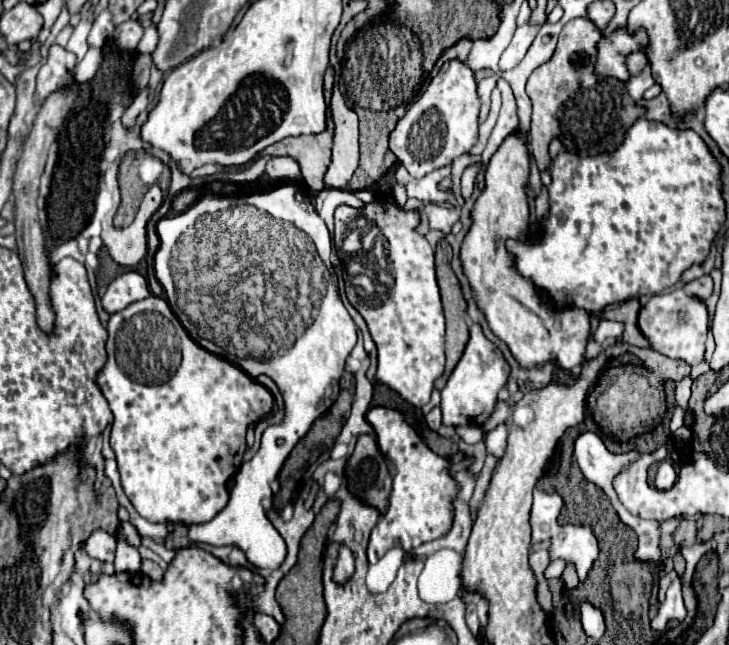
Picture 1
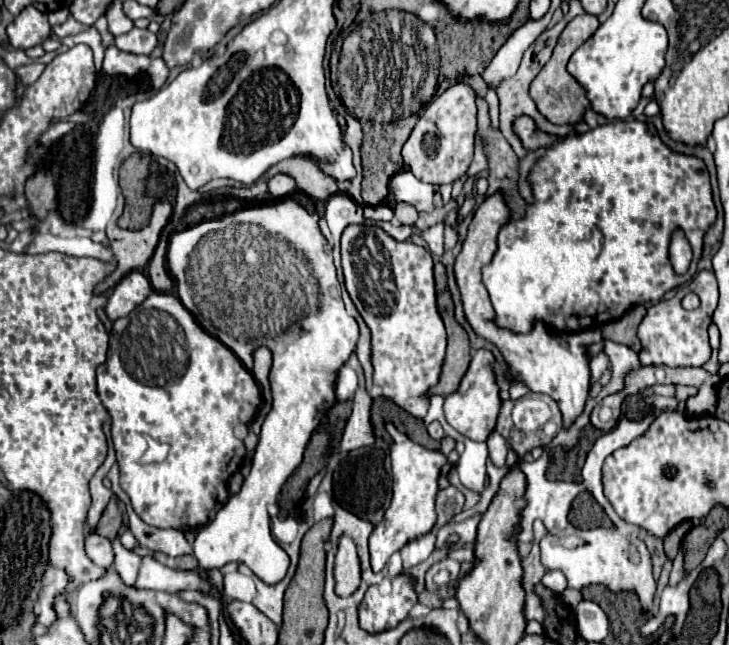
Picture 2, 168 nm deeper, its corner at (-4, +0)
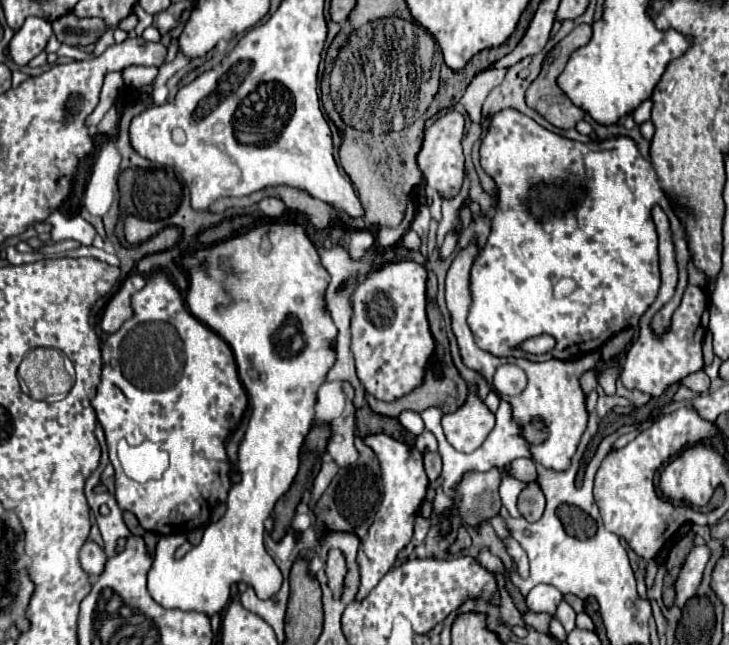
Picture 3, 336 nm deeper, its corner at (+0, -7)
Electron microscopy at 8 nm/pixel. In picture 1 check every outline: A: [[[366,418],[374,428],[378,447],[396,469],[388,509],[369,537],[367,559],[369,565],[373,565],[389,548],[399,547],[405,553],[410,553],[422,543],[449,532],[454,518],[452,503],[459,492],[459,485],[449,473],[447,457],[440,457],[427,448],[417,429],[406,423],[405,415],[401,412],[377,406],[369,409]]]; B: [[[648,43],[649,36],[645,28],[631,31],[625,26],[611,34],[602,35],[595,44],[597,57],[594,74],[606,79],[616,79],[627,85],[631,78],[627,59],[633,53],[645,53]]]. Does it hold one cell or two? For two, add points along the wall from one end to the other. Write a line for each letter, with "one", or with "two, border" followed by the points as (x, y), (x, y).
A: one
B: one

